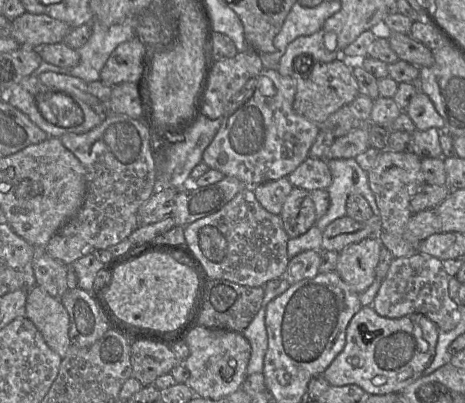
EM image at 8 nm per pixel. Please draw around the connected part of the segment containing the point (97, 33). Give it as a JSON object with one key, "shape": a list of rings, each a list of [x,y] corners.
{"shape":[[[93,17],[91,26],[92,35],[83,47],[77,50],[80,62],[76,67],[59,67],[43,61],[33,75],[39,77],[39,73],[51,71],[79,78],[86,83],[98,81],[101,70],[112,52],[120,44],[137,37],[130,22],[106,27]]]}

